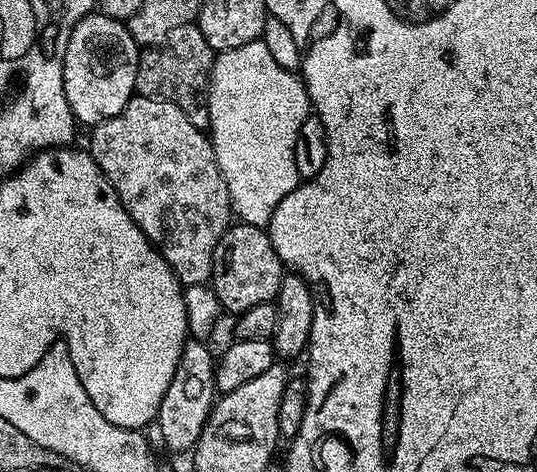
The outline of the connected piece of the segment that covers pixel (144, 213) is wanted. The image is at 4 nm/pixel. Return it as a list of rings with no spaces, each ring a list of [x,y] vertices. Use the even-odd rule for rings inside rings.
[[[135,94],[116,117],[93,124],[91,131],[94,131],[88,144],[91,157],[108,177],[112,189],[116,189],[132,221],[136,221],[144,237],[148,237],[148,241],[162,254],[164,261],[168,261],[179,283],[186,287],[197,283],[209,284],[216,245],[232,223],[228,185],[224,185],[224,177],[220,173],[209,134],[188,121],[186,108],[177,107],[172,101],[140,94]]]

